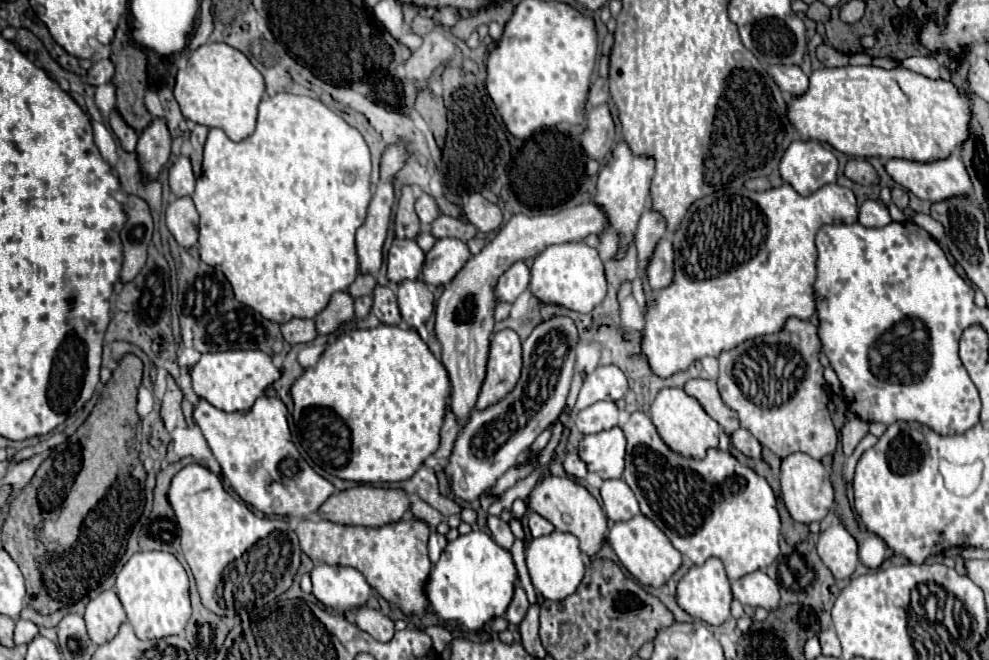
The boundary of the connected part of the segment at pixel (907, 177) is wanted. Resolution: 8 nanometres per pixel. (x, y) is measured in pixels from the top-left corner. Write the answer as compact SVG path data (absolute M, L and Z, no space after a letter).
M951 154L949 158L943 158L943 160L933 160L933 162L915 162L915 160L891 158L885 162L885 170L897 184L907 188L909 192L913 192L921 200L939 202L939 200L945 200L949 196L959 196L959 194L969 196L971 194L971 180L969 180L967 170L957 154Z

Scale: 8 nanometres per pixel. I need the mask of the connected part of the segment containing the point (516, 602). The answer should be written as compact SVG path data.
M517 584L517 586L515 586L513 600L511 600L511 604L509 604L507 612L505 612L505 618L507 618L507 622L511 622L511 624L519 624L519 622L523 620L525 612L527 612L527 608L529 608L527 594L525 594L525 590L523 590L523 588Z

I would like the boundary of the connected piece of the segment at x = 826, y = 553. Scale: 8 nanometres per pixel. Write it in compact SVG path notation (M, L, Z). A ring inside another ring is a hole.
M835 520L825 532L821 532L817 552L835 578L849 578L859 562L857 542L839 520Z

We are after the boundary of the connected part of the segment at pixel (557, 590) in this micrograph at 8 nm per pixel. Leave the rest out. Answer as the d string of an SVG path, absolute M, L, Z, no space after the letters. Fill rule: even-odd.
M551 532L547 536L539 536L527 548L527 568L535 590L547 600L563 600L571 596L583 578L583 560L579 552L579 540L573 534Z

